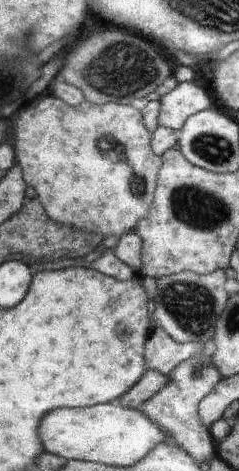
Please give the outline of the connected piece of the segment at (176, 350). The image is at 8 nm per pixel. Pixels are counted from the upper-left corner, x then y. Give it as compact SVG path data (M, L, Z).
M156 326L151 338L145 342L145 372L157 371L167 377L181 362L209 350L211 345L197 341L175 343L161 327Z

